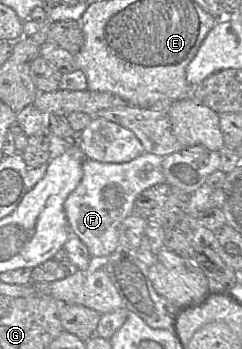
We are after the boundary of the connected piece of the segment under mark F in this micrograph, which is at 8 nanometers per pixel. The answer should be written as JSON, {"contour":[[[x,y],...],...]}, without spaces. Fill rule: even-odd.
{"contour":[[[144,153],[127,163],[100,163],[85,159],[83,177],[64,203],[69,229],[88,248],[94,261],[106,259],[120,249],[118,227],[132,214],[133,205],[144,190],[165,182],[162,156]]]}

